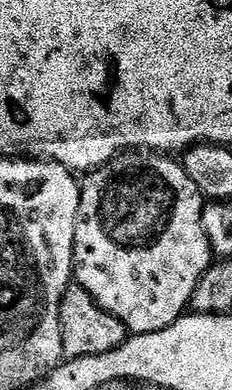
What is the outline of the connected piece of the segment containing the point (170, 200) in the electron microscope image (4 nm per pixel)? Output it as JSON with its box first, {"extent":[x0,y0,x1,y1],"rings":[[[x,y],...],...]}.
{"extent":[72,149,214,335],"rings":[[[143,149],[126,151],[122,155],[117,155],[104,167],[91,172],[83,180],[80,188],[78,225],[74,229],[74,261],[72,262],[75,282],[80,283],[82,289],[86,289],[86,293],[90,293],[90,297],[94,297],[94,301],[98,305],[102,305],[102,309],[106,309],[106,313],[118,317],[118,321],[122,321],[122,325],[126,325],[132,335],[158,333],[162,329],[174,325],[174,321],[181,319],[189,310],[194,289],[198,289],[198,281],[202,281],[202,277],[214,262],[212,246],[206,235],[206,229],[202,225],[206,206],[204,195],[198,189],[198,185],[194,185],[194,181],[190,181],[190,177],[186,177],[183,162],[176,160],[175,163],[172,159],[175,158],[171,154],[158,151]]]}

